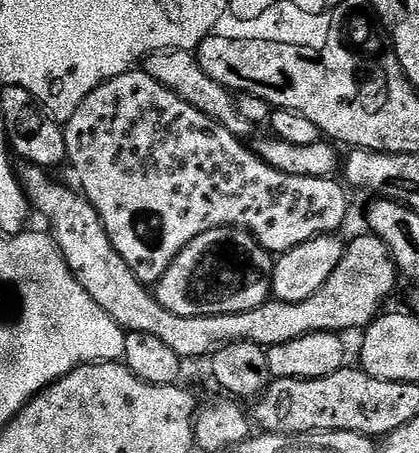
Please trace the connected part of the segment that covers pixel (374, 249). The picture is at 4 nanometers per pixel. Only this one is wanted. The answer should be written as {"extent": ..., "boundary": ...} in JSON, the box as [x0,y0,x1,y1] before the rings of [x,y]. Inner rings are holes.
{"extent":[17,162,397,361],"boundary":[[[20,162],[17,167],[19,183],[23,186],[23,192],[27,194],[27,201],[36,212],[43,214],[43,219],[48,223],[49,234],[58,245],[63,259],[67,262],[67,267],[73,274],[75,280],[113,317],[113,321],[124,332],[136,331],[137,333],[149,333],[152,337],[161,337],[164,345],[169,345],[173,353],[177,353],[180,359],[190,361],[210,356],[219,350],[226,343],[252,343],[261,348],[272,347],[273,345],[285,345],[285,341],[293,341],[297,337],[305,337],[313,333],[325,333],[334,331],[355,331],[365,329],[374,319],[379,318],[384,310],[383,302],[395,291],[395,279],[397,280],[397,268],[395,260],[391,258],[389,249],[376,235],[364,233],[356,237],[352,243],[346,244],[341,265],[333,269],[333,274],[313,297],[309,297],[300,303],[280,303],[278,301],[268,301],[260,305],[257,309],[249,309],[241,313],[229,313],[228,315],[202,315],[201,317],[177,317],[177,313],[169,313],[165,305],[161,305],[155,300],[154,294],[134,275],[129,265],[121,259],[121,254],[117,249],[113,249],[113,241],[105,233],[105,225],[97,213],[97,209],[78,190],[66,187],[63,183],[58,183],[55,179],[50,179],[51,175],[46,170],[29,162]]]}

